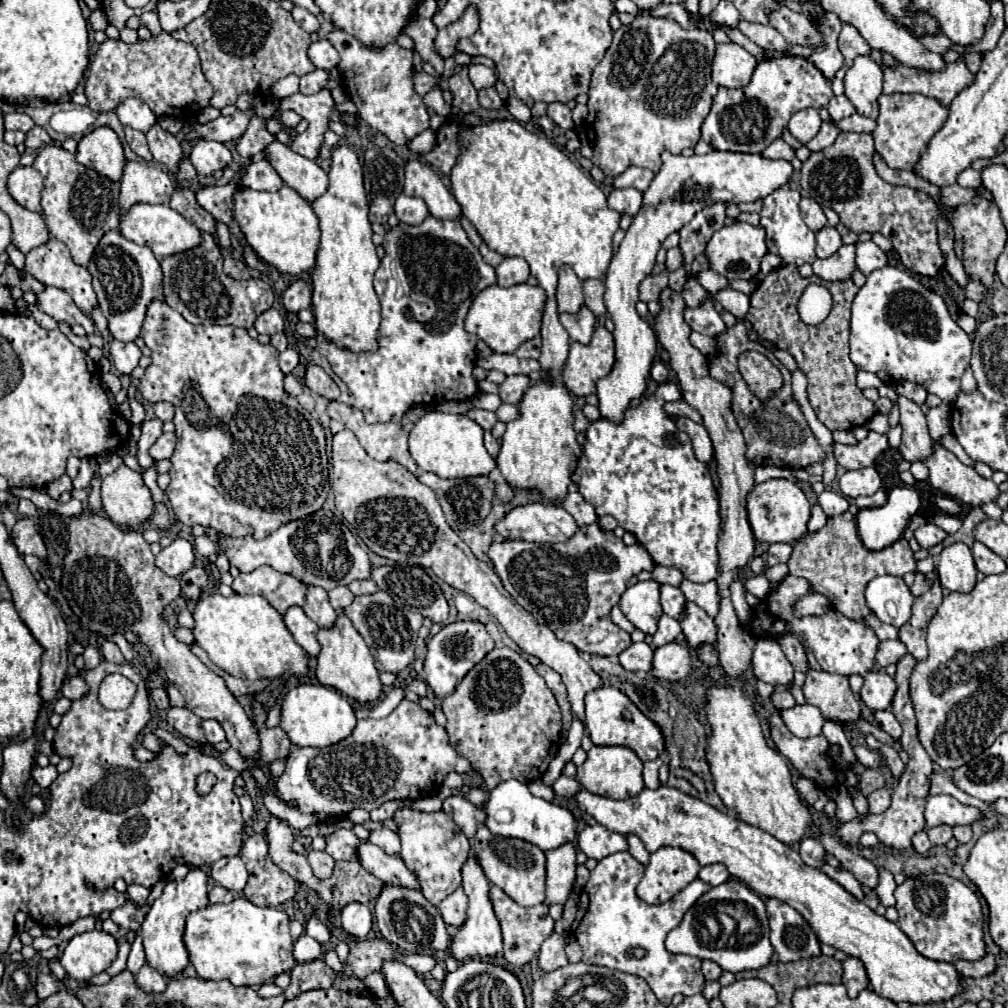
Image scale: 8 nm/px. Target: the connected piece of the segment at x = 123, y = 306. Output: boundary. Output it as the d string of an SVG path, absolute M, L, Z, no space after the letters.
M110 230L96 246L96 252L88 264L88 272L94 280L98 306L108 318L110 334L120 342L134 342L140 336L150 302L162 298L162 270L158 258L150 248L126 240L118 230Z

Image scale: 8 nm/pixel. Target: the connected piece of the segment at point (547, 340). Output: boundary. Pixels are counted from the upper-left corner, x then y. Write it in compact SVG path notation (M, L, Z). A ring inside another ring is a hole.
M492 120L484 126L470 126L460 136L464 150L458 156L458 164L452 168L450 176L454 198L462 206L462 214L474 224L482 240L492 250L508 258L524 258L530 264L532 276L546 292L542 318L542 356L538 360L544 376L558 378L570 350L570 337L560 322L556 301L558 270L564 264L570 264L580 280L604 278L612 260L612 236L618 230L620 214L608 208L604 192L589 175L582 172L581 166L572 162L546 138L538 138L536 134L528 132L516 120Z

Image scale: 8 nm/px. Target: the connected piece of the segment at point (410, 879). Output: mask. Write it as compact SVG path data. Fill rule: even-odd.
M360 842L356 848L356 854L358 854L358 862L364 866L364 870L374 874L384 884L404 884L406 888L418 888L416 876L412 876L412 872L408 872L408 868L404 866L404 862L398 856L386 854L382 848L378 848L370 842Z

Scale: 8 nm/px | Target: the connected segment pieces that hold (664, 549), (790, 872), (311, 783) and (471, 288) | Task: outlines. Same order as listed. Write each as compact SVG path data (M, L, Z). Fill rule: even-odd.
M660 384L658 390L646 398L640 406L628 408L622 422L610 422L600 418L590 422L586 430L586 442L582 444L582 454L576 460L572 472L572 482L578 484L578 492L590 502L598 516L612 514L626 532L634 534L638 542L648 550L654 564L678 568L686 580L710 582L718 576L718 500L716 488L708 474L708 466L694 456L692 442L686 432L680 432L674 420L666 414L664 404L678 400L682 394L676 384Z
M668 786L656 790L644 788L638 796L624 800L604 798L582 790L576 794L576 802L580 810L592 814L596 822L608 830L624 836L636 834L648 852L656 852L662 846L678 846L690 852L700 866L724 864L730 876L744 882L760 898L778 898L790 904L812 926L822 944L830 944L864 962L870 986L882 998L892 1002L926 1004L950 1000L960 992L960 974L952 964L936 962L918 954L914 944L894 922L872 912L824 872L806 866L792 846L782 844L756 826Z
M402 700L386 718L358 720L352 736L344 738L338 744L326 748L294 748L288 754L284 774L276 780L276 796L284 804L292 804L302 814L316 814L318 822L328 824L346 818L346 814L352 812L354 808L374 810L382 806L386 800L398 798L416 800L422 798L424 794L438 792L444 776L450 770L466 774L472 770L472 766L464 758L456 756L456 752L452 752L446 730L434 722L434 716L428 710L420 708L416 702Z
M428 216L422 224L408 226L398 224L384 236L386 256L374 276L374 288L382 306L382 322L378 330L378 346L374 352L352 352L340 348L336 342L328 342L328 362L336 376L354 394L354 406L362 410L364 418L374 422L400 422L408 408L416 404L438 406L448 400L470 400L478 394L478 384L472 376L476 362L474 334L464 330L464 318L472 300L496 282L494 268L488 266L478 248L468 240L458 220L440 220Z

